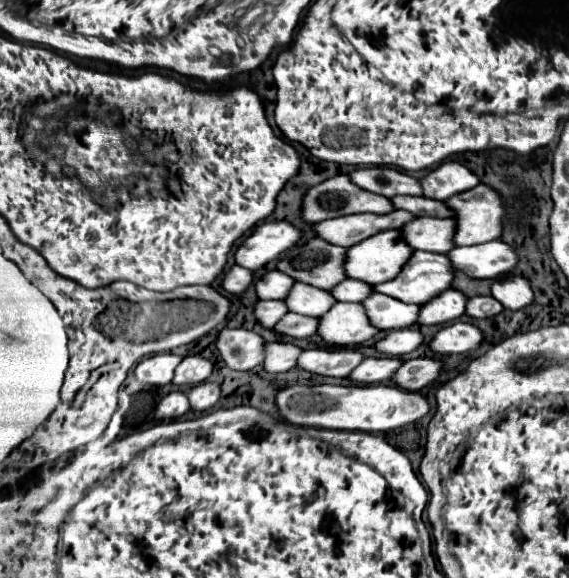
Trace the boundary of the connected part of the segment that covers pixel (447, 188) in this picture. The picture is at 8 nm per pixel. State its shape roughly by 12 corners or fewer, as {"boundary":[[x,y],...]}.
{"boundary":[[443,162],[423,180],[423,196],[447,200],[481,180],[461,162]]}

